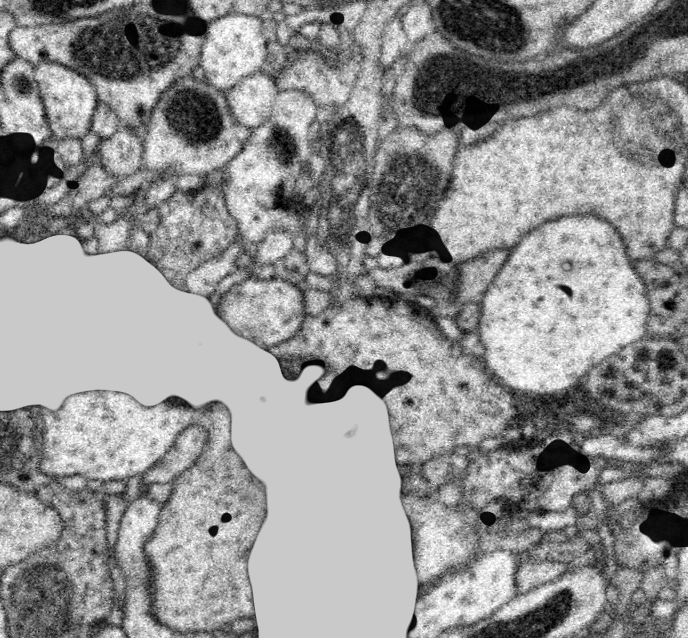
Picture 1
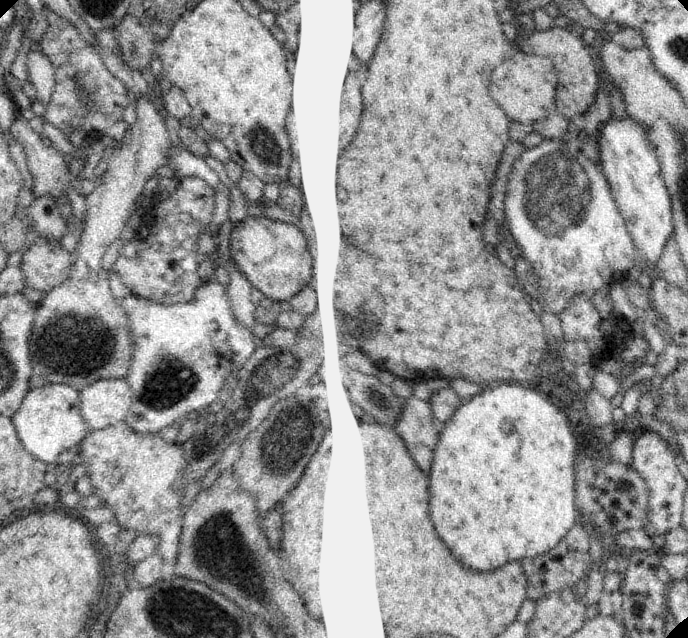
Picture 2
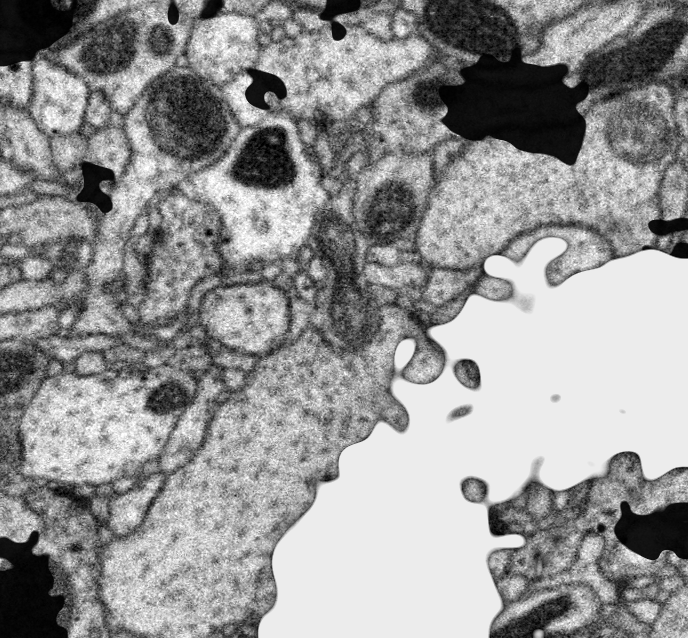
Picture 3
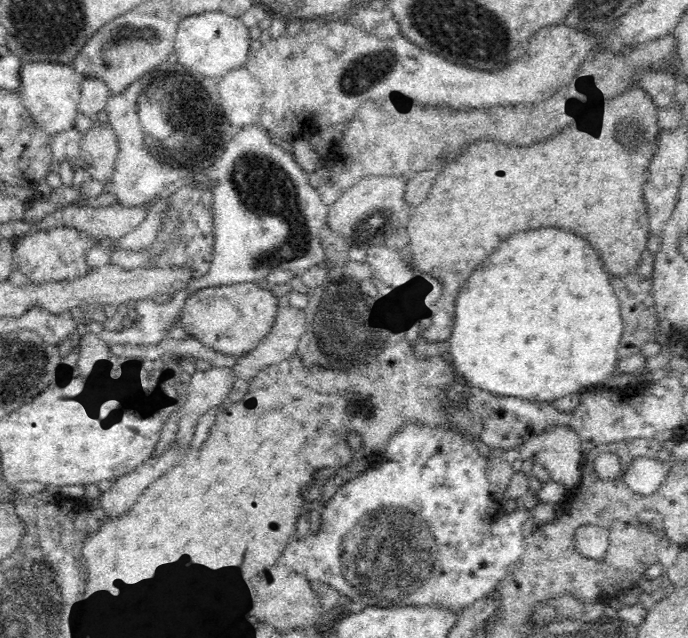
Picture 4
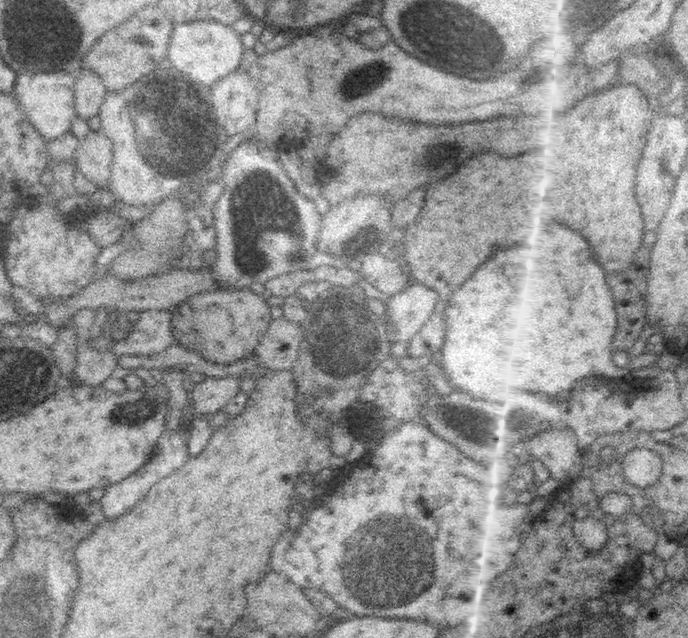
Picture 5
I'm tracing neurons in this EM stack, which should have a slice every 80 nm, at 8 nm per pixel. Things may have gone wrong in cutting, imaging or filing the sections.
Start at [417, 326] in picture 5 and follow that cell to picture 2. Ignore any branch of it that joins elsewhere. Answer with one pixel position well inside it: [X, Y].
[416, 428]

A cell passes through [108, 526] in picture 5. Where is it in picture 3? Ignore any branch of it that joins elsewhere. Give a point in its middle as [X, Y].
[274, 453]

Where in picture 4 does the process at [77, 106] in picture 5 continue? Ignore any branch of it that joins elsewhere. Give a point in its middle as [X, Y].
[94, 92]

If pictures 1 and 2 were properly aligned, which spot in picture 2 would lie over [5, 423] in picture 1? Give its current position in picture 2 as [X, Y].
[163, 1]

